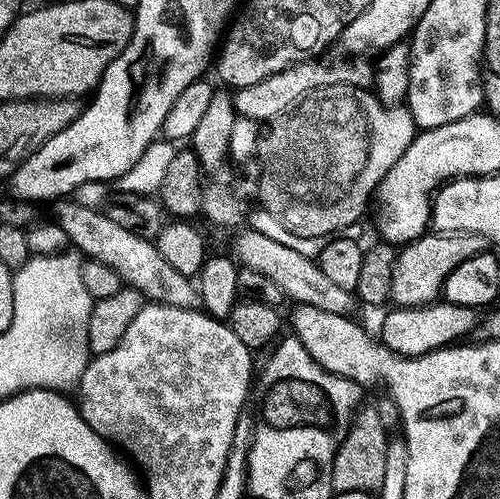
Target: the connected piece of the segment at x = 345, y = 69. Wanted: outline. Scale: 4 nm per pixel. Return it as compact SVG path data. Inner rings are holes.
M308 59L301 64L292 65L277 75L263 79L261 83L238 89L233 95L233 104L236 112L244 118L255 121L269 123L288 113L303 99L308 93L321 86L329 85L356 85L359 88L368 88L374 82L374 66L368 64L365 59L353 59L349 63L323 63L321 59Z

